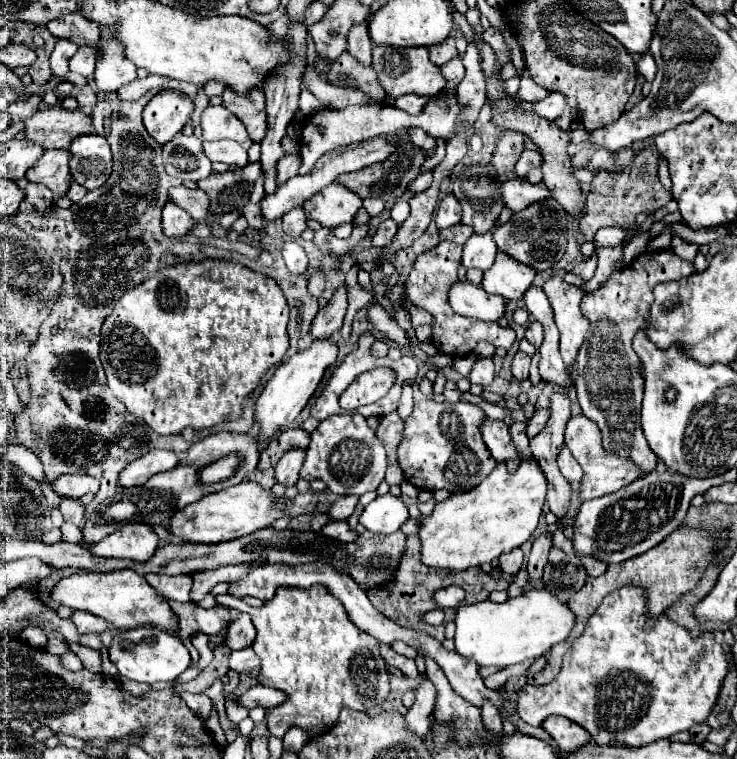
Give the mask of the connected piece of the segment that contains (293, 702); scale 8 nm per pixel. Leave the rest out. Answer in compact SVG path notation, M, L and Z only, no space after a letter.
M323 586L309 590L279 588L261 608L251 608L243 599L229 594L217 595L216 602L251 614L257 628L257 638L251 648L261 658L257 682L287 694L283 704L267 710L265 720L271 736L283 738L291 726L299 726L309 738L315 738L337 724L341 708L373 712L387 700L389 674L379 656L377 640L359 632L351 624L343 604Z

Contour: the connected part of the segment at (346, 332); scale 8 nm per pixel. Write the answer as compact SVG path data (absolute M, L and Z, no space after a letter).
M355 264L351 267L346 274L345 284L348 290L348 308L341 328L341 336L343 338L349 338L352 332L352 323L354 315L363 307L366 307L374 301L374 297L371 293L361 287L358 282L359 264Z

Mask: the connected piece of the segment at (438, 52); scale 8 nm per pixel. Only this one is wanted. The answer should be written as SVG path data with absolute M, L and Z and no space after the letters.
M449 36L443 44L429 46L427 50L429 50L429 60L431 60L433 64L437 64L437 66L445 64L447 60L451 60L451 58L455 58L455 56L459 54L457 48L455 48L455 40L453 40L453 36Z

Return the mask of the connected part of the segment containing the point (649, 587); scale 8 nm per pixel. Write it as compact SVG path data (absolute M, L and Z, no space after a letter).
M681 526L671 536L667 536L661 544L657 544L651 552L645 552L643 556L635 556L631 560L625 560L623 564L609 564L609 568L603 576L587 578L587 584L567 602L569 610L575 614L575 628L571 630L571 634L565 642L571 644L583 632L589 616L597 610L601 600L625 584L635 584L645 590L649 616L663 614L667 604L673 604L681 594L693 590L697 586L697 582L703 576L703 568L709 564L715 550L717 550L717 546L715 546L711 532L699 532L695 528Z

